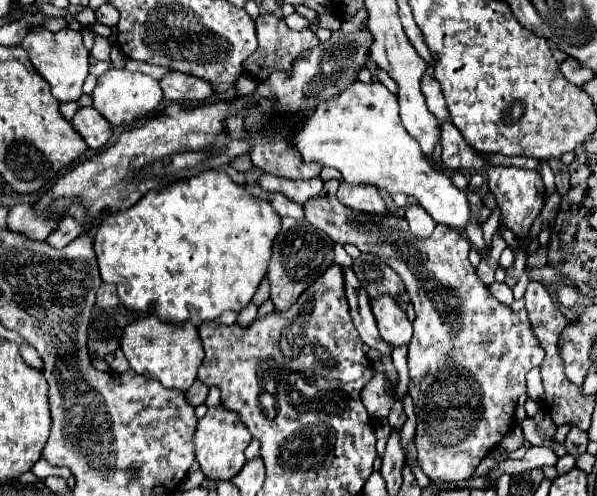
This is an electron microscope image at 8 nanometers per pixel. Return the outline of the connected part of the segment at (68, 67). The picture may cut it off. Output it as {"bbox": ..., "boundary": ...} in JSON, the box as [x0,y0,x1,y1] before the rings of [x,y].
{"bbox":[21,27,89,101],"boundary":[[[33,27],[23,39],[21,47],[27,51],[37,73],[51,85],[51,93],[57,101],[77,101],[83,95],[83,81],[89,75],[89,51],[83,47],[81,33],[71,31],[69,27],[51,33],[43,27]]]}

